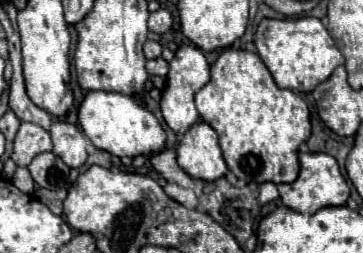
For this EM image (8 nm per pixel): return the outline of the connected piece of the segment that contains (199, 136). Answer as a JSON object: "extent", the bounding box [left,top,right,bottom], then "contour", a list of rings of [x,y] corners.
{"extent":[176,123,228,181],"contour":[[[194,123],[182,137],[176,155],[180,167],[194,179],[216,181],[228,171],[218,145],[218,135],[208,123]]]}

